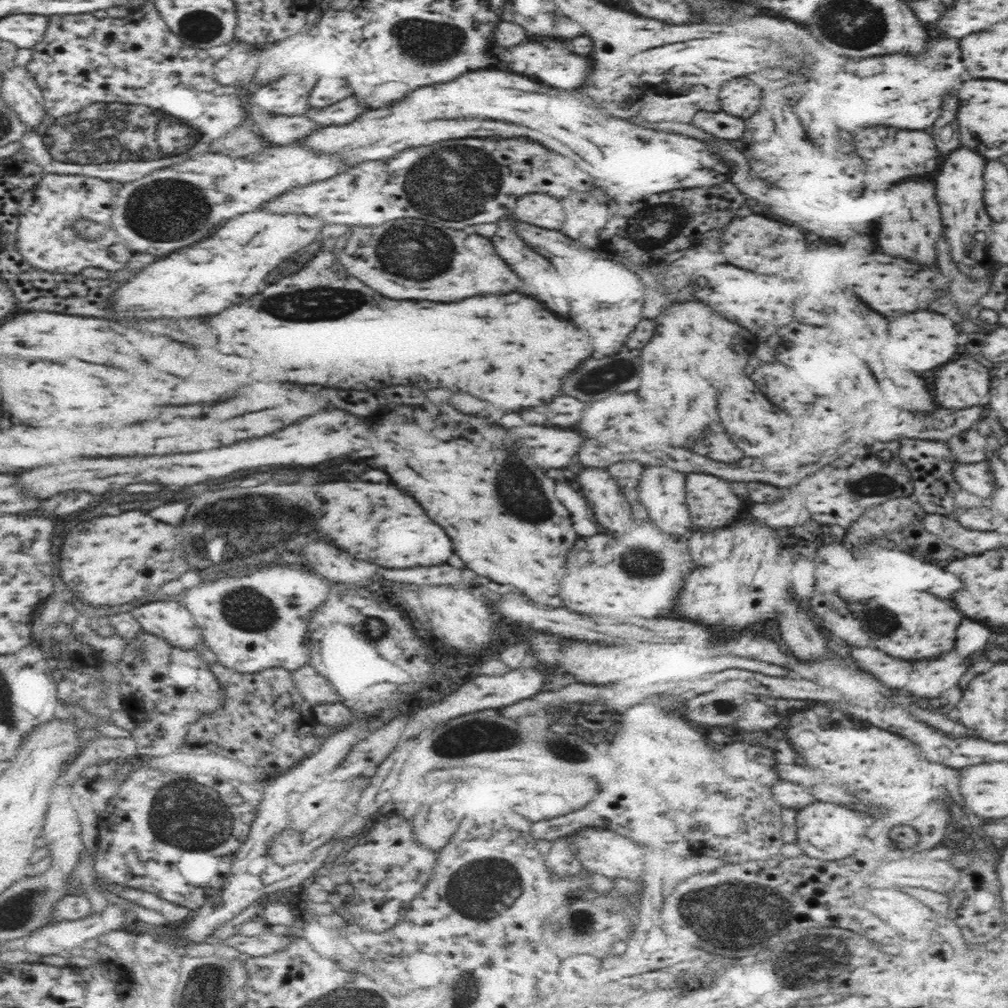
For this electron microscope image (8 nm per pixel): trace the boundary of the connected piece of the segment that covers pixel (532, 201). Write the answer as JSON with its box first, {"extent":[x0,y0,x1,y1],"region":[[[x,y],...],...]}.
{"extent":[512,193,566,230],"region":[[[540,193],[520,196],[516,200],[512,217],[548,230],[561,230],[566,220],[560,200]]]}

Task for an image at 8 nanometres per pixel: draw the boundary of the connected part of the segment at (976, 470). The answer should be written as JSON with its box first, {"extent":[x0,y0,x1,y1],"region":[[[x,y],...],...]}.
{"extent":[952,460,996,503],"region":[[[988,460],[974,463],[952,461],[952,475],[963,490],[974,494],[982,503],[989,503],[996,488]]]}

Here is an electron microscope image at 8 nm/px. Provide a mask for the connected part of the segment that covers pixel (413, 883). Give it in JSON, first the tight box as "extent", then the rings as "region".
{"extent":[346,814,437,932],"region":[[[392,814],[362,824],[356,846],[346,854],[350,880],[362,898],[362,902],[350,904],[354,920],[362,928],[378,932],[397,925],[404,912],[410,908],[412,898],[422,892],[433,879],[436,859],[437,852],[415,839],[411,818]]]}

